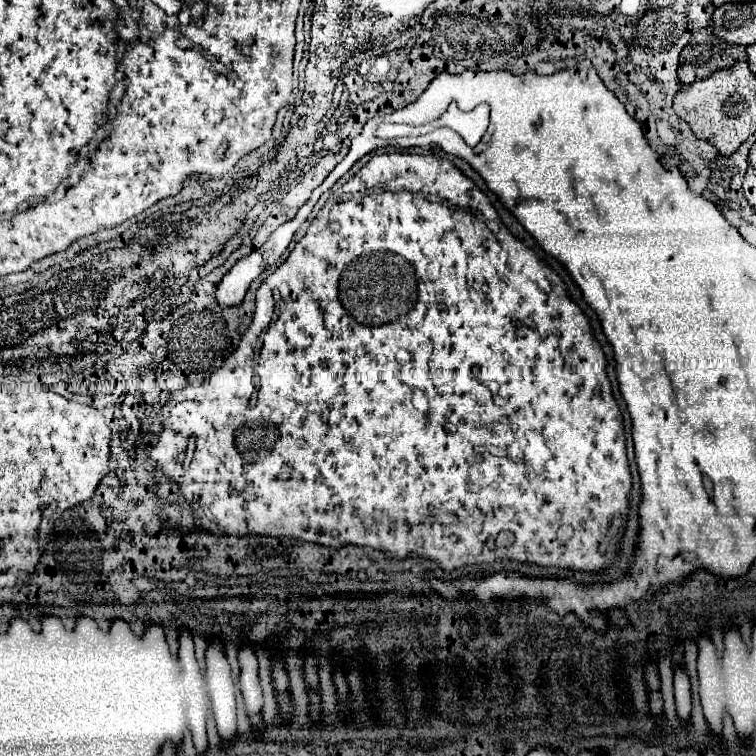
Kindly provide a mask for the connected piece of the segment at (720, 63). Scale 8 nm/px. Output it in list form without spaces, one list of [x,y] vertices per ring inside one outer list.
[[[711,27],[699,29],[697,39],[691,39],[691,45],[683,49],[679,57],[679,81],[689,85],[719,69],[733,67],[747,59],[745,49],[745,45],[727,45],[725,41],[719,41],[715,33],[711,33]]]

